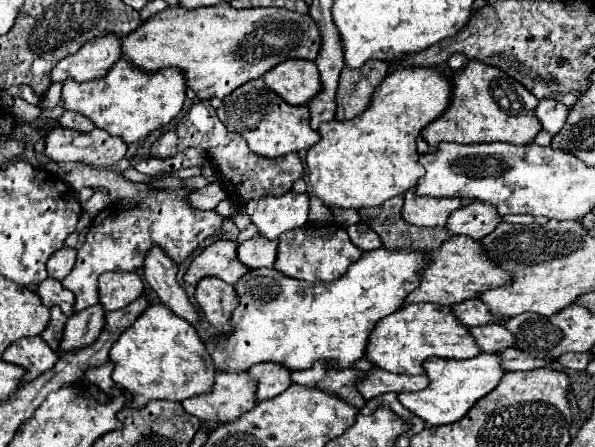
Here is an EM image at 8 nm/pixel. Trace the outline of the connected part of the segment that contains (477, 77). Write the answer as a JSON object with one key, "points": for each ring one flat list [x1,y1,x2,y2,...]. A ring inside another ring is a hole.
{"points":[[468,61,464,69,458,69,450,75,452,95,448,109,434,119,430,125,422,129,422,137,428,141,432,149,438,147,440,141,454,143,530,143,536,133,542,129,540,121,534,115,534,107,538,99,522,87,516,79,506,75,502,69,484,65,482,61]]}

